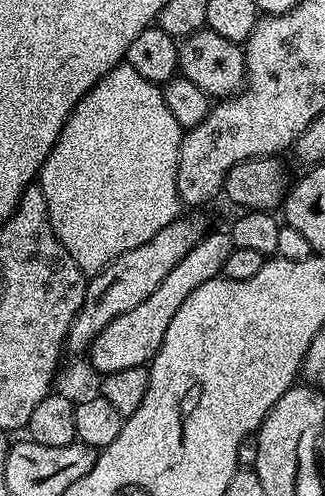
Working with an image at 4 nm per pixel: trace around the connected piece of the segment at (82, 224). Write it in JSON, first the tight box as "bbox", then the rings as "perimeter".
{"bbox":[40,62,184,274],"perimeter":[[[125,62],[119,64],[108,75],[102,76],[100,82],[96,82],[96,86],[92,86],[89,94],[71,110],[70,116],[64,122],[64,126],[44,162],[40,173],[40,187],[48,202],[50,225],[56,238],[64,246],[64,250],[68,250],[68,254],[72,254],[76,266],[80,266],[80,270],[84,274],[93,274],[100,271],[101,268],[107,268],[117,256],[128,250],[136,250],[136,246],[144,246],[144,242],[156,238],[156,234],[160,234],[160,230],[164,230],[164,226],[168,226],[172,221],[178,219],[180,201],[176,190],[176,170],[183,135],[184,129],[178,125],[176,118],[172,118],[172,110],[168,110],[168,104],[164,102],[161,87],[148,78],[136,74],[136,70],[132,70],[132,66]]]}

